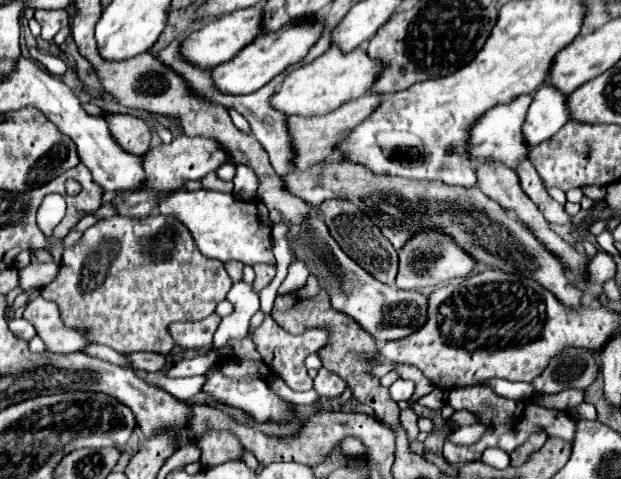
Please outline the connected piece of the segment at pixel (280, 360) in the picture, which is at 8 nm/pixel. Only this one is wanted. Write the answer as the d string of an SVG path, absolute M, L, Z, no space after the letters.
M270 316L262 322L262 326L258 326L258 328L252 330L252 340L254 340L256 350L260 352L264 364L266 364L278 378L282 378L292 390L310 390L310 388L312 388L312 378L310 378L308 372L306 372L304 360L306 360L306 356L310 356L310 354L318 352L320 348L324 348L324 344L328 344L328 338L330 338L328 328L320 328L320 326L308 328L308 330L304 330L302 334L294 336L294 334L286 332L284 328L280 328Z

